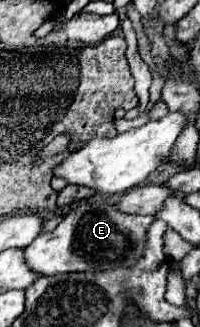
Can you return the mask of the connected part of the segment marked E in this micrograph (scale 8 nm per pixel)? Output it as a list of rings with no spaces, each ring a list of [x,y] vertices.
[[[95,194],[81,206],[73,208],[53,232],[45,232],[25,248],[25,260],[29,268],[35,268],[41,276],[53,276],[63,272],[103,272],[117,266],[131,268],[145,254],[147,228],[155,216],[139,216],[121,212],[107,196]]]

